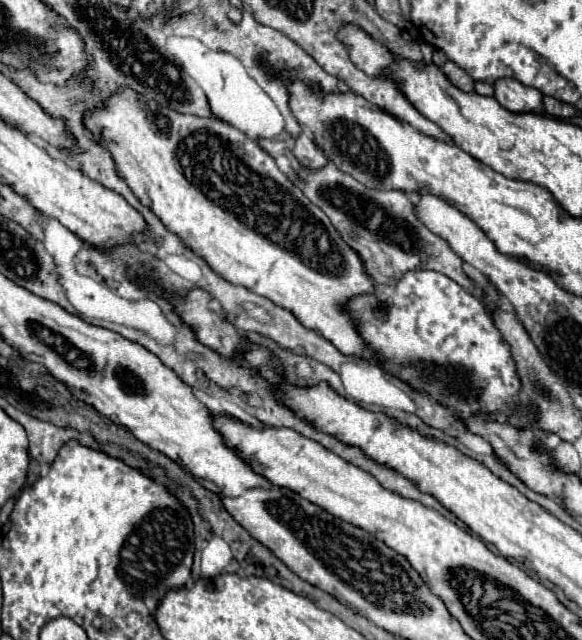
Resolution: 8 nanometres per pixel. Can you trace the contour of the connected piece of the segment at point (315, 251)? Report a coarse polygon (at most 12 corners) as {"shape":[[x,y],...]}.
{"shape":[[131,88],[83,126],[213,272],[363,352],[375,282],[255,140]]}

